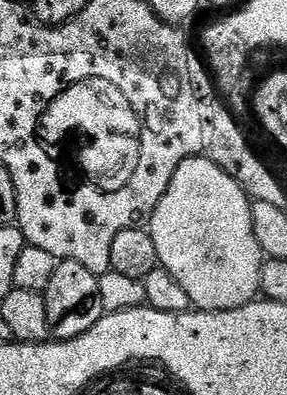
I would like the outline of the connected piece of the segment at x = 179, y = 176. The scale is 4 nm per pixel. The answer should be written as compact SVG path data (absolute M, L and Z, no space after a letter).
M205 157L185 159L172 173L172 185L168 193L160 197L153 215L148 220L148 230L152 241L156 241L156 253L161 267L168 269L172 277L182 286L191 304L200 311L227 311L240 309L255 302L260 295L260 269L264 256L260 241L252 229L252 200L246 191Z

